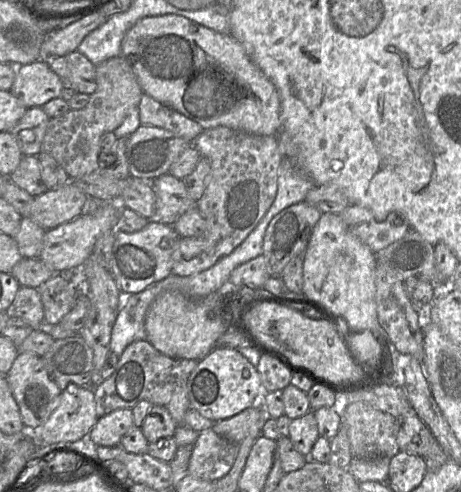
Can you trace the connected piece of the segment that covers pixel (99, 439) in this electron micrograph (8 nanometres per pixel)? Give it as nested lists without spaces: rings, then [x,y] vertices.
[[[132,409],[114,410],[99,417],[97,423],[89,432],[90,441],[98,446],[118,446],[123,436],[133,425]]]

